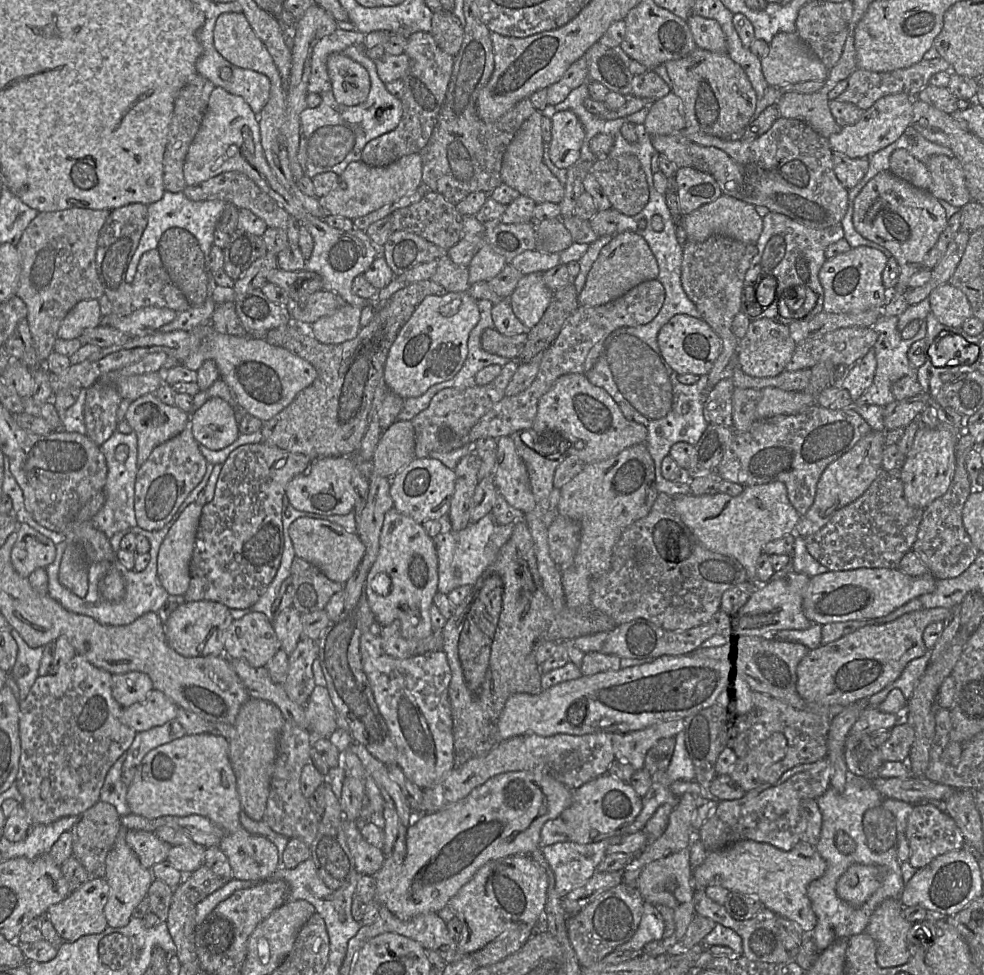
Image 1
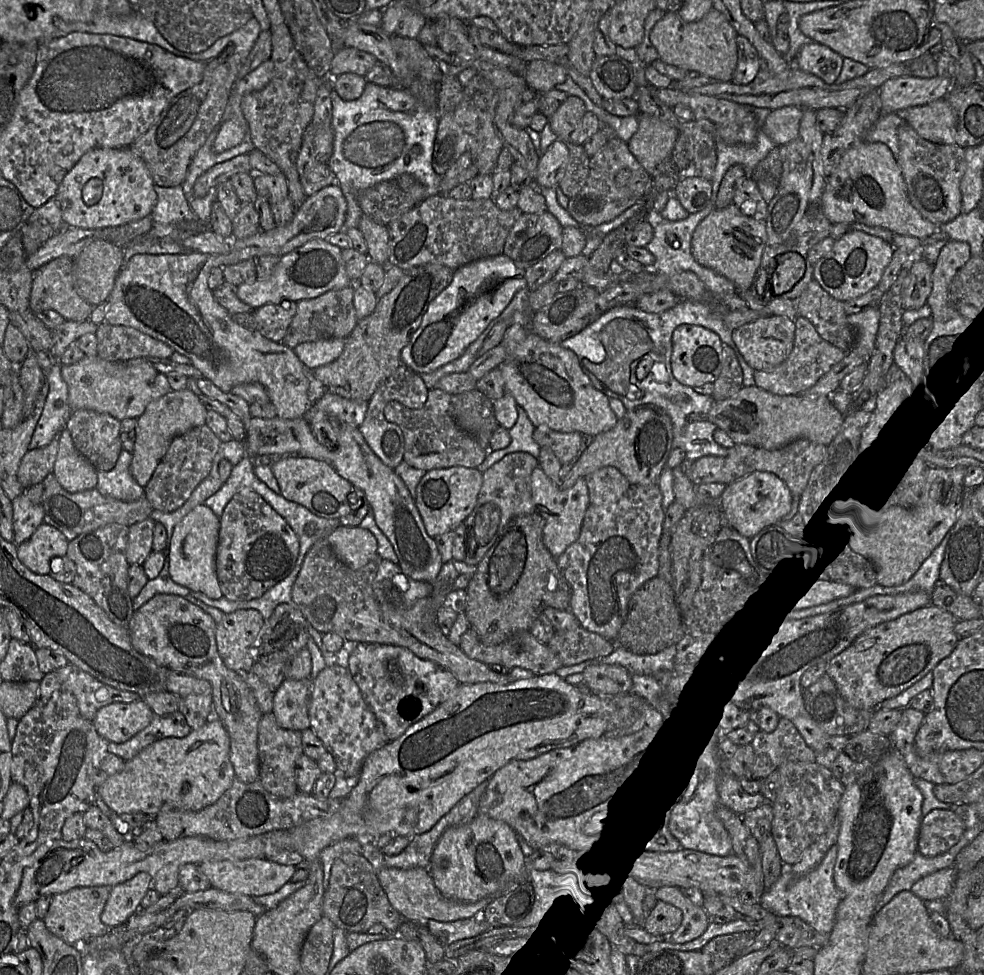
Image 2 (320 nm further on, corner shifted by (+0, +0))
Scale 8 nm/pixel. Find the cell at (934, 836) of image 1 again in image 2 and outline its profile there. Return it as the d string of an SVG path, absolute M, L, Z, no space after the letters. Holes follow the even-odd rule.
M933 809L923 816L918 834L917 851L934 857L954 846L968 826L968 819L950 809Z

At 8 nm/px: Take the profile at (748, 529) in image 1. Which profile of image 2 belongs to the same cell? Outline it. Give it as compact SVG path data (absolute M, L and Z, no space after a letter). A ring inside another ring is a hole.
M755 471L728 484L719 501L727 525L752 539L762 529L779 523L791 511L793 496L786 483L777 475Z

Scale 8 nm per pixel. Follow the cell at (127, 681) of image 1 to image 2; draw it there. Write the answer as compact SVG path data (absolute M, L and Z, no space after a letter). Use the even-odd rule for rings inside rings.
M71 664L57 669L56 672L61 683L60 690L74 695L80 715L89 721L95 718L100 708L108 704L131 703L140 699L138 694L108 686Z

